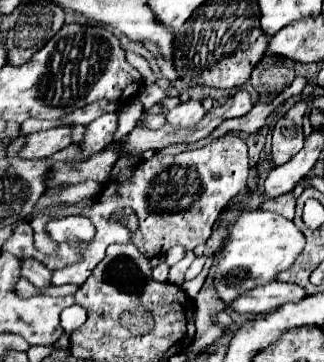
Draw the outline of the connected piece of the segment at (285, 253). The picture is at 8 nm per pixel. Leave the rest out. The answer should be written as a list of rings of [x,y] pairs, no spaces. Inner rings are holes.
[[[245,210],[243,214],[239,214],[227,234],[223,260],[219,262],[213,276],[219,298],[229,304],[241,294],[273,282],[279,272],[293,266],[303,248],[305,236],[293,220],[287,220],[281,214],[269,210]]]

